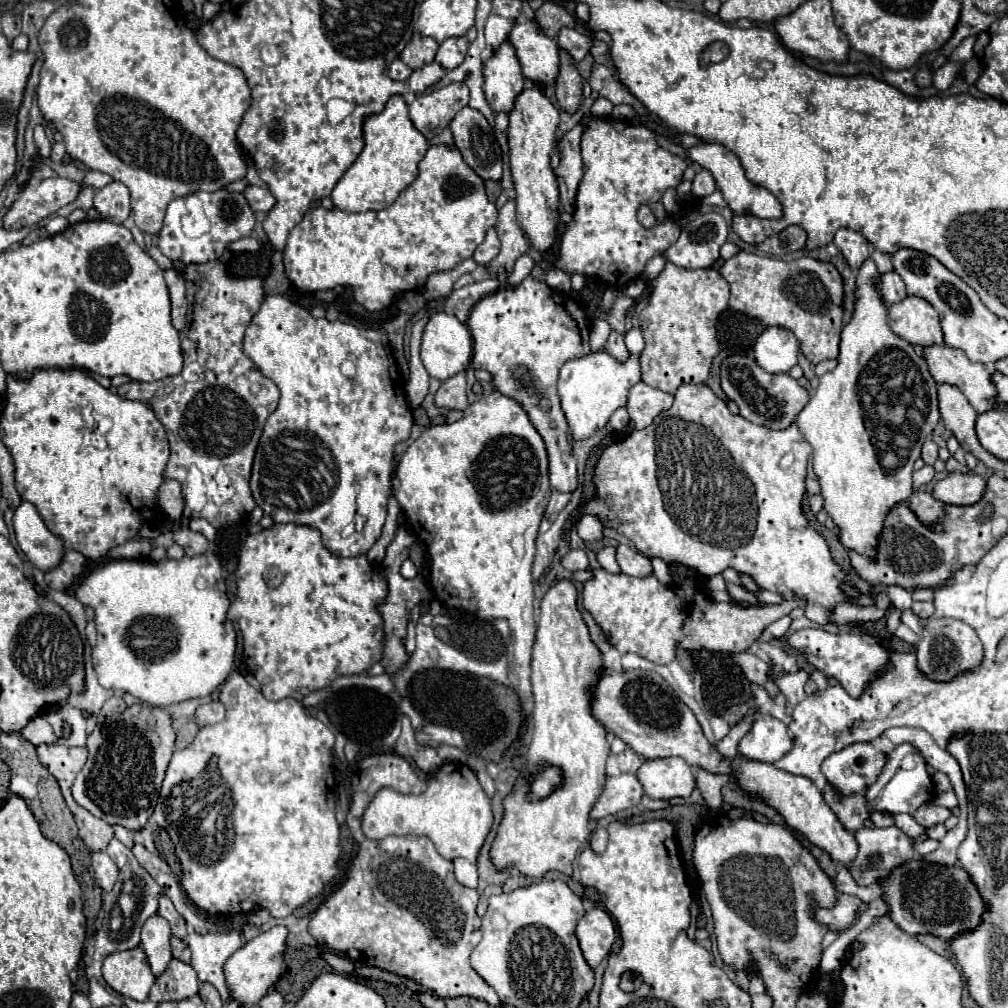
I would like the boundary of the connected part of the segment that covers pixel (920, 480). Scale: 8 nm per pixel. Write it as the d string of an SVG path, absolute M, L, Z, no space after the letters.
M924 466L920 470L914 472L914 490L918 490L922 484L928 484L934 478L934 468L932 466Z

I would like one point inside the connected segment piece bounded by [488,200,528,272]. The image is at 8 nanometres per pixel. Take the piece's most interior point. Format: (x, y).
(514, 243)

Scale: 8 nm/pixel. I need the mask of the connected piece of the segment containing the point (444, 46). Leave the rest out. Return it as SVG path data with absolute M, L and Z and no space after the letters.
M464 36L448 38L440 44L438 54L436 54L436 62L440 66L444 66L446 70L454 70L464 60L466 52L468 52L468 40Z

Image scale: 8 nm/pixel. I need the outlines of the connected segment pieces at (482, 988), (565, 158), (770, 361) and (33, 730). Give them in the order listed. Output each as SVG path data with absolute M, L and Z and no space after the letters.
M392 752L366 756L358 764L360 766L356 772L356 780L352 784L354 796L352 796L352 806L346 824L352 832L352 838L360 844L360 850L352 860L344 884L336 892L332 892L328 900L312 914L308 932L316 938L316 942L348 956L350 960L366 966L378 966L392 974L412 978L440 998L472 996L472 998L486 1000L488 1004L500 1006L498 994L470 966L470 954L482 938L480 918L476 916L478 892L456 882L452 862L442 858L428 838L388 836L384 840L368 840L360 830L362 812L380 788L390 786L402 794L422 794L426 790L426 780L418 776L416 768L406 758Z
M578 124L558 140L560 166L556 168L556 178L560 190L560 204L570 214L574 212L574 196L582 178L582 156L580 156L582 130L584 128Z
M782 326L764 328L754 342L754 358L770 374L788 372L798 364L798 340L792 330Z
M36 716L32 722L28 722L28 726L20 732L28 742L32 742L34 746L38 746L40 742L42 744L54 744L56 742L56 734L52 732L50 724L42 718L42 716Z

